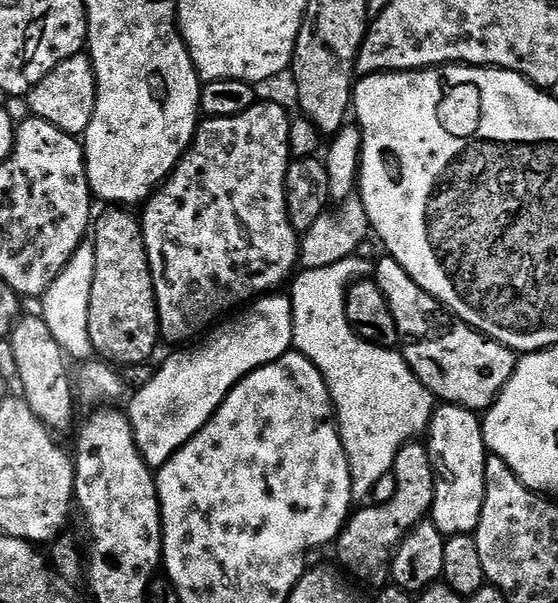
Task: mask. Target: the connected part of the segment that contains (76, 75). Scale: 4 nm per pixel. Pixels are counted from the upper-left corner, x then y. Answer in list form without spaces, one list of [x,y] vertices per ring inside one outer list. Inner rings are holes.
[[[87,54],[66,58],[42,82],[33,86],[26,97],[29,113],[37,120],[50,122],[66,134],[80,138],[90,126],[96,109],[96,71],[92,57]]]

